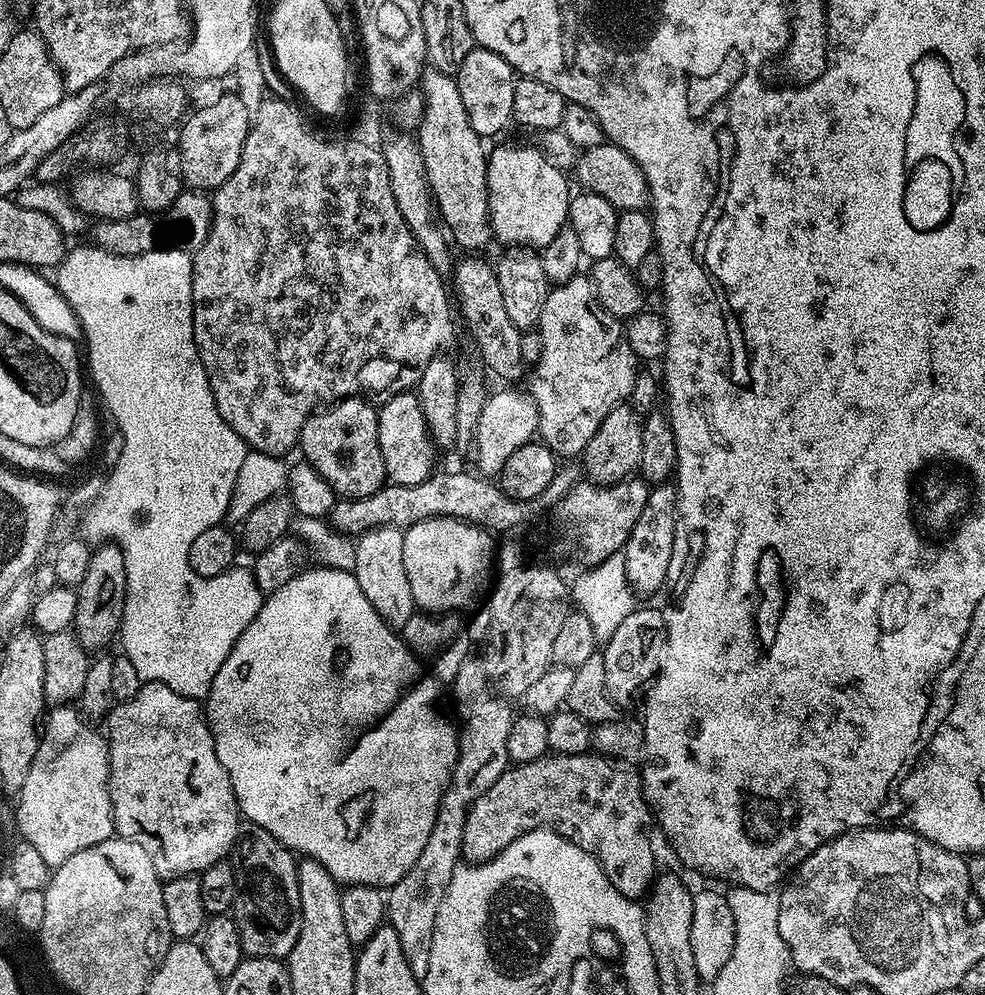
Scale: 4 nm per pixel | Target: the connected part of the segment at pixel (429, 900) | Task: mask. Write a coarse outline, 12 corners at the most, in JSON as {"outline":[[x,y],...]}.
{"outline":[[469,703],[426,850],[386,896],[410,970],[428,969],[468,809],[510,767],[514,711]]}

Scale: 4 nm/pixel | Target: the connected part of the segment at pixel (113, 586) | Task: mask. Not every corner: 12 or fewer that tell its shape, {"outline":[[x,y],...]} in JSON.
{"outline":[[92,548],[73,625],[89,649],[124,619],[124,555]]}

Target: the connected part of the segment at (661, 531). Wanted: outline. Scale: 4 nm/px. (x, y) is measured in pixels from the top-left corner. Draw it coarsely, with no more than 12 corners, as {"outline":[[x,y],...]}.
{"outline":[[655,485],[622,553],[637,595],[665,587],[677,492]]}

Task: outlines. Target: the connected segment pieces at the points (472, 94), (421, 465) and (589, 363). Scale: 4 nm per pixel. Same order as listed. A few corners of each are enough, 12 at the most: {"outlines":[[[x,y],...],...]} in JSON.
{"outlines":[[[474,46],[454,79],[470,126],[496,136],[512,120],[514,70]],[[415,391],[378,408],[383,475],[415,486],[434,441]],[[584,274],[549,291],[538,436],[579,457],[638,359]]]}

